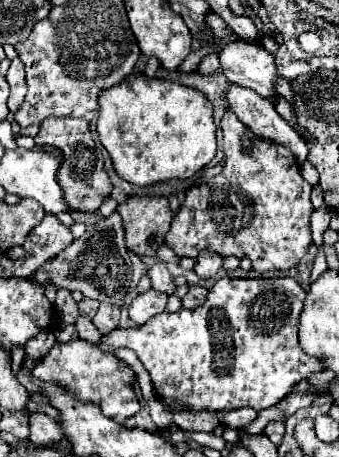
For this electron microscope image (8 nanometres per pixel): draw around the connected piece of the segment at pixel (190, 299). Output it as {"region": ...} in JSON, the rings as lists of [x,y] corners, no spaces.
{"region":[[[190,286],[188,294],[182,298],[182,308],[194,310],[194,308],[202,306],[206,302],[206,294],[208,294],[206,288],[202,288],[202,286]]]}

